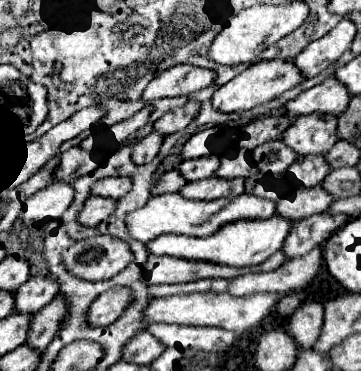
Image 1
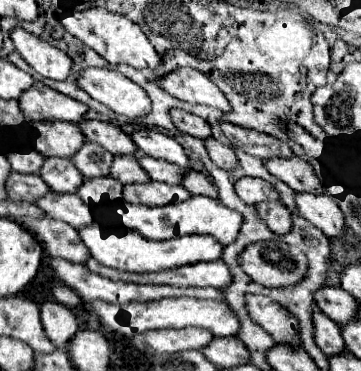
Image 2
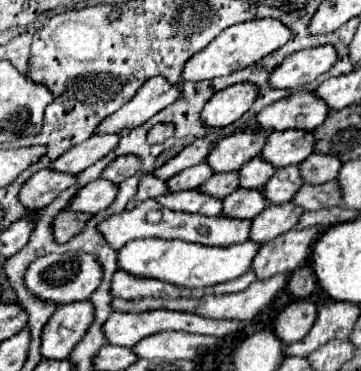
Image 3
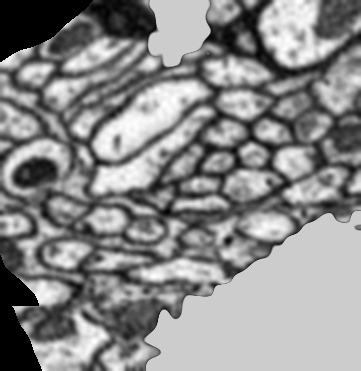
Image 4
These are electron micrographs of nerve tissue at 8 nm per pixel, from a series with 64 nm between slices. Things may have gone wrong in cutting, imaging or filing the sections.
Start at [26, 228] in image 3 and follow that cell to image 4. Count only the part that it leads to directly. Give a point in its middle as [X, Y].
[5, 224]

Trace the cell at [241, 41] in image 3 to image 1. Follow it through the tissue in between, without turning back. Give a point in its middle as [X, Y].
[240, 43]

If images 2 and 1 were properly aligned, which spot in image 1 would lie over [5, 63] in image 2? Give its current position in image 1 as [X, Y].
[355, 63]

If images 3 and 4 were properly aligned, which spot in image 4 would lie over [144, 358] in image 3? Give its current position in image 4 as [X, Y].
[72, 56]

